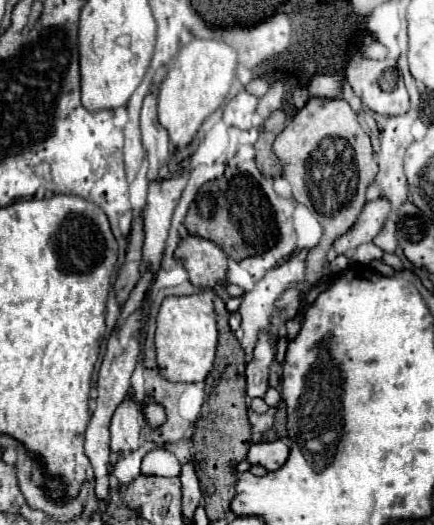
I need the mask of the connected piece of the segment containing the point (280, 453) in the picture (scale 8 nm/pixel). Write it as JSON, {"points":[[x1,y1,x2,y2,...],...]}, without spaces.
{"points":[[281,440,275,442,259,442,251,444,247,452,247,462,249,464,261,464,267,470,279,470,289,456,289,446]]}

